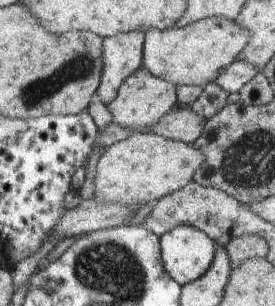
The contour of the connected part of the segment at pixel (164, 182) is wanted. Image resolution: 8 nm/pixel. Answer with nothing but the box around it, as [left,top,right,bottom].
[94,131,207,206]

